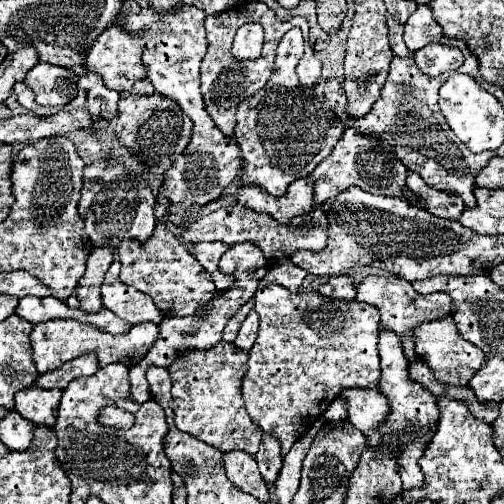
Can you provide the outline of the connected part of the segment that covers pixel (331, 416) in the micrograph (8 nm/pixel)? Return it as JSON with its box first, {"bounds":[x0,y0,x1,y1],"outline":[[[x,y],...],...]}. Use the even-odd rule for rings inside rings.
{"bounds":[323,397,347,421],"outline":[[[337,397],[337,399],[329,405],[329,409],[323,413],[323,419],[325,419],[325,421],[347,419],[347,405],[345,405],[345,401],[343,401],[341,397]]]}

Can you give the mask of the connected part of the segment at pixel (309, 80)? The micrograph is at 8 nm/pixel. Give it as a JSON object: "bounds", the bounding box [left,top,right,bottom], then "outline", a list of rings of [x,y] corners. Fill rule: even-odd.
{"bounds":[297,43,321,87],"outline":[[[305,43],[305,55],[303,55],[301,63],[297,65],[297,75],[299,75],[299,79],[301,79],[301,83],[305,87],[315,85],[315,83],[321,81],[321,63],[315,57],[313,49],[309,47],[309,43]]]}

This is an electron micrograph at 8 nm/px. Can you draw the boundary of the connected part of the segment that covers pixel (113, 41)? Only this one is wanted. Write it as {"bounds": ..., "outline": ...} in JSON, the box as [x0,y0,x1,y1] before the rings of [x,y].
{"bounds":[87,11,145,91],"outline":[[[121,11],[119,19],[115,21],[115,25],[111,25],[111,29],[107,29],[99,35],[99,39],[95,41],[95,45],[91,47],[91,51],[87,55],[87,69],[103,75],[105,85],[115,91],[131,91],[133,83],[137,79],[145,77],[145,65],[141,63],[145,41],[143,41],[143,37],[133,37],[121,29],[123,15],[125,15],[125,11]]]}

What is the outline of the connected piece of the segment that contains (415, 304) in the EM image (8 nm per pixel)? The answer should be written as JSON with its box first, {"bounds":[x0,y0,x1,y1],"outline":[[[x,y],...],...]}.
{"bounds":[355,275,451,361],"outline":[[[389,275],[389,277],[367,277],[363,283],[357,285],[357,297],[355,301],[371,303],[381,313],[381,327],[395,331],[403,341],[403,351],[409,361],[415,361],[417,355],[413,351],[413,329],[423,321],[435,321],[451,313],[451,297],[447,293],[431,293],[431,295],[419,295],[409,281],[403,281],[401,277]]]}

